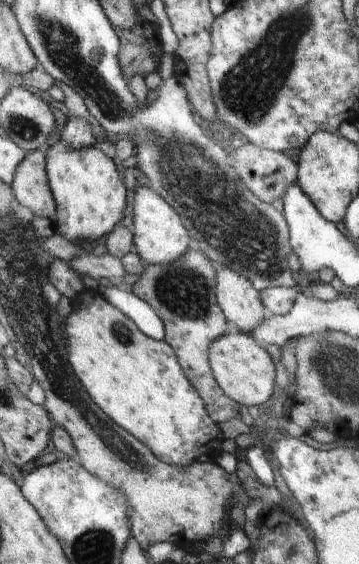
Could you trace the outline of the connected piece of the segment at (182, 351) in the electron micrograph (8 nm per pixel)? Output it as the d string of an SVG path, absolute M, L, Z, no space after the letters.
M192 244L188 252L177 261L171 261L167 265L146 265L144 273L130 289L148 302L162 320L165 329L164 341L175 351L187 380L203 399L211 420L221 424L239 417L241 405L220 389L208 359L212 342L227 332L228 320L216 299L216 272L212 262Z

